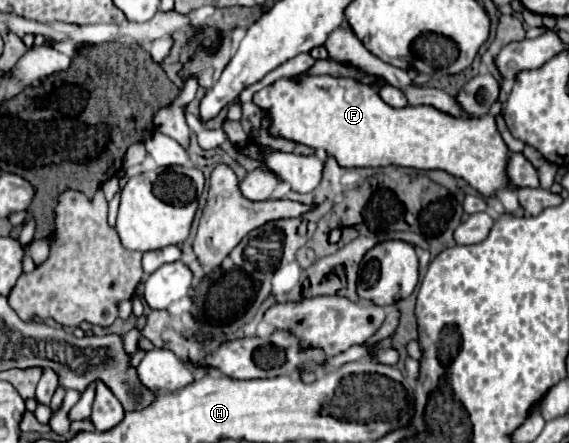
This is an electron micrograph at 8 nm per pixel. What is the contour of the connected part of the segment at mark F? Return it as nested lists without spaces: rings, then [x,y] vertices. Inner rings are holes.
[[[298,74],[290,78],[276,80],[274,84],[258,90],[254,94],[254,104],[268,114],[270,120],[270,136],[280,136],[292,140],[296,144],[304,144],[310,148],[322,148],[326,154],[334,156],[338,166],[342,168],[360,168],[360,166],[410,166],[420,170],[446,170],[452,176],[464,178],[474,190],[482,196],[490,196],[500,188],[508,186],[506,178],[506,164],[508,164],[508,146],[504,144],[498,128],[496,128],[496,114],[502,110],[502,104],[496,102],[492,110],[482,118],[456,118],[444,112],[438,112],[430,106],[406,106],[406,108],[392,108],[388,106],[378,92],[362,84],[354,78],[342,76],[308,76]]]

